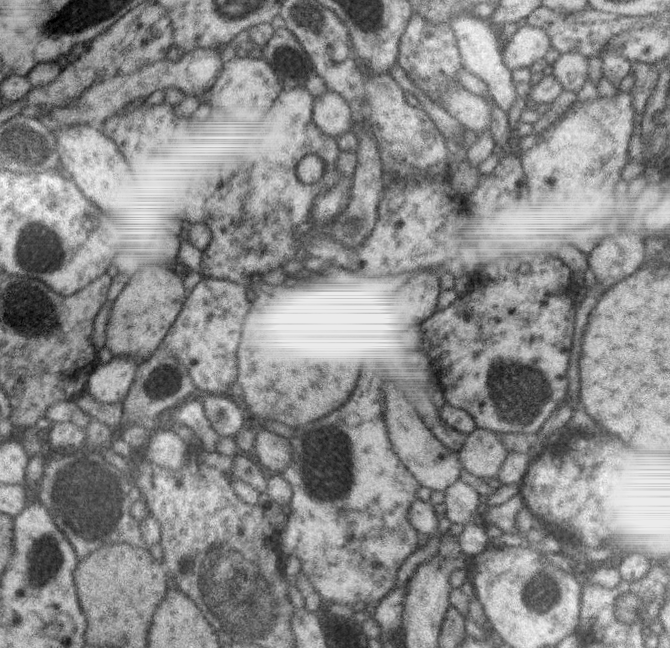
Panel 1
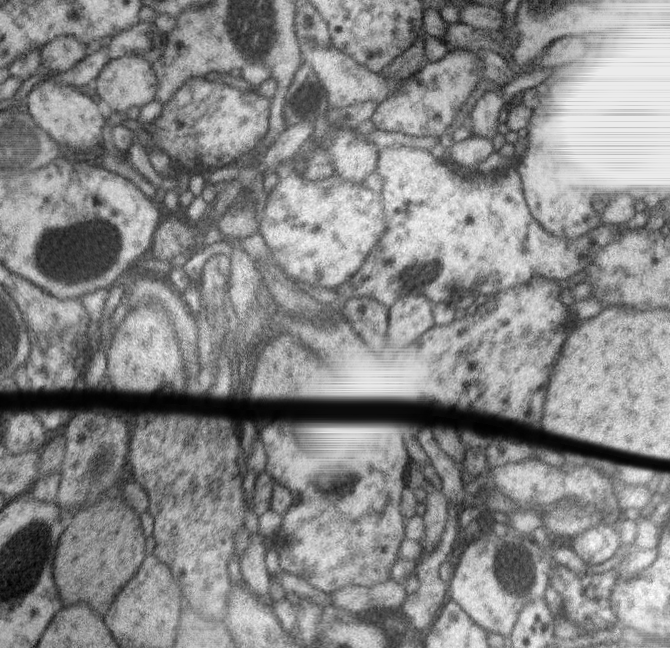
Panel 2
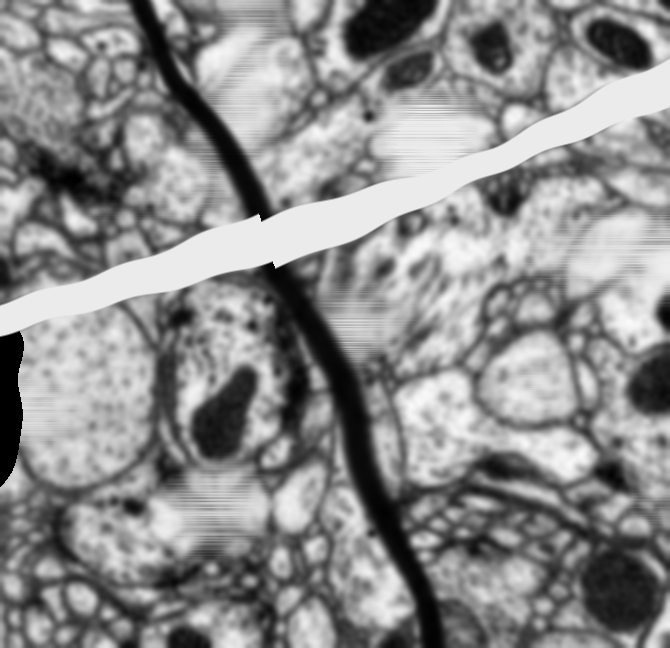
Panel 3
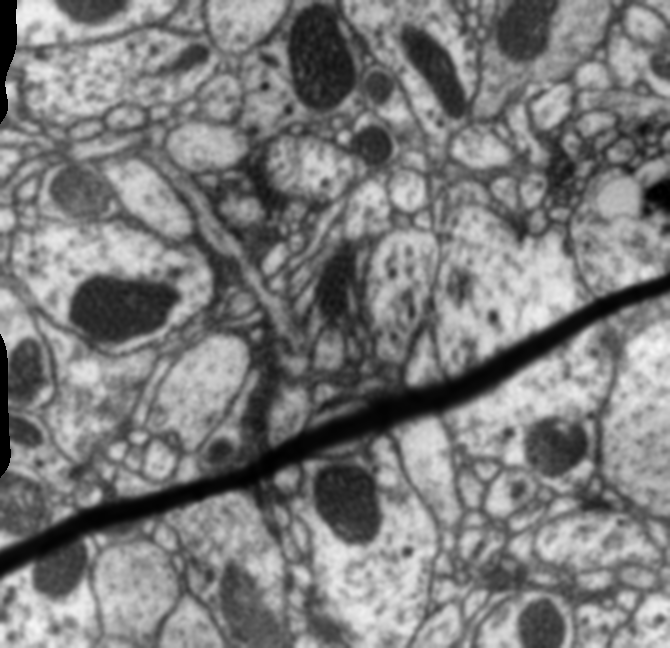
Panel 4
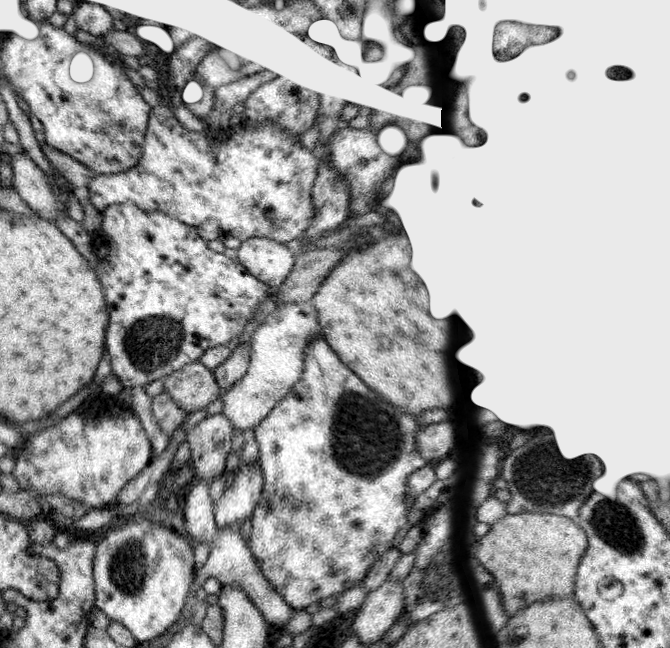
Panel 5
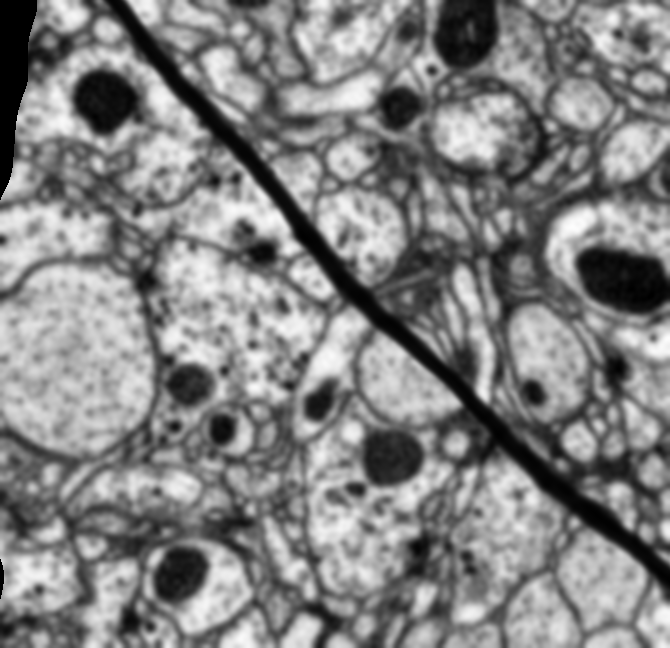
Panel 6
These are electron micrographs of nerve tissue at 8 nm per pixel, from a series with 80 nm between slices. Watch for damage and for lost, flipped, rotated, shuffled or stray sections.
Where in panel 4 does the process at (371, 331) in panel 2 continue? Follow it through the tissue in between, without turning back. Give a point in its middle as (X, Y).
(423, 377)

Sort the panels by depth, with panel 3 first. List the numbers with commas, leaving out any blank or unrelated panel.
3, 1, 5, 4, 6, 2

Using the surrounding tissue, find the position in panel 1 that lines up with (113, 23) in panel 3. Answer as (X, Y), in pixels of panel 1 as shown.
(629, 26)

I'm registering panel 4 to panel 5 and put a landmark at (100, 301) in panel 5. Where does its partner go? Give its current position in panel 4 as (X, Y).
(613, 404)

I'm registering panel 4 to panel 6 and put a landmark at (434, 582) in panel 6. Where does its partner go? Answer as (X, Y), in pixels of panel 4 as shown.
(297, 628)

